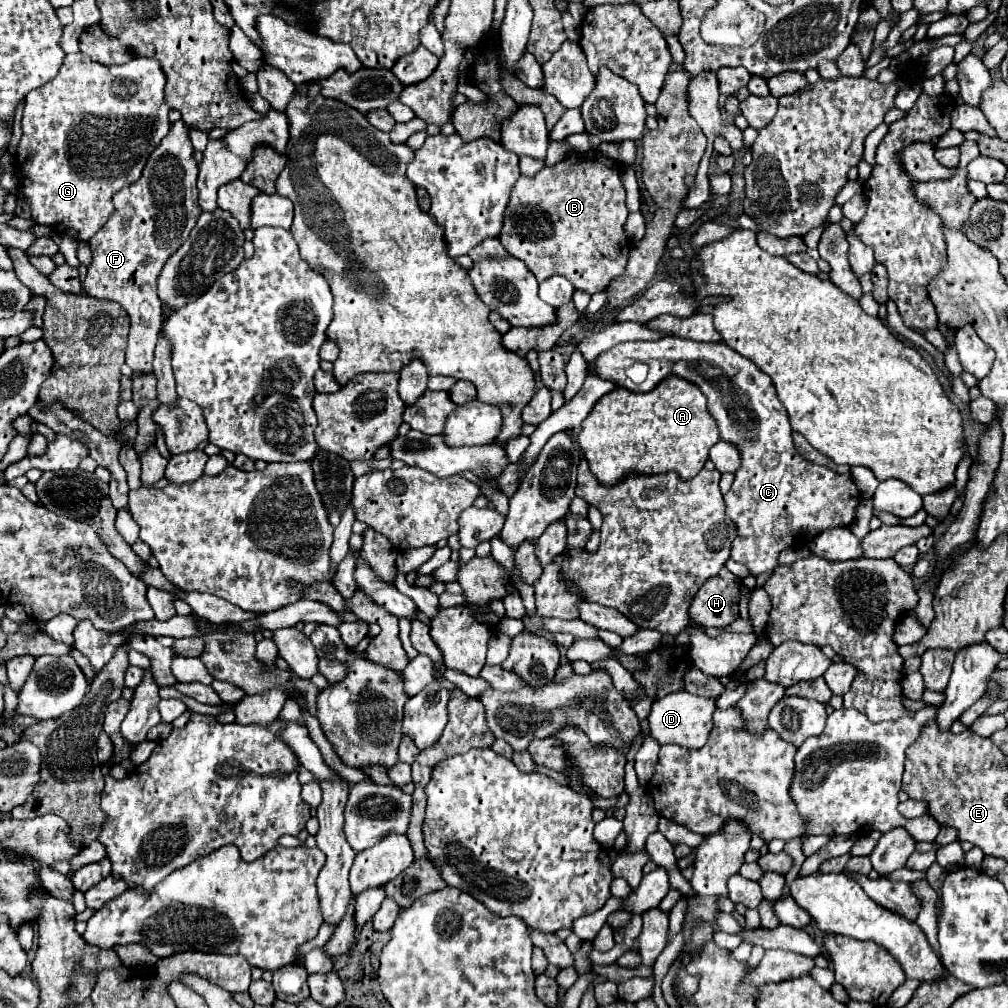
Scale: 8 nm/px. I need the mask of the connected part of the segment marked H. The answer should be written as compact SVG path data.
M721 569L695 593L689 607L689 619L703 627L717 629L725 629L727 625L731 625L737 619L735 615L739 611L739 585L739 577L735 577L727 569Z

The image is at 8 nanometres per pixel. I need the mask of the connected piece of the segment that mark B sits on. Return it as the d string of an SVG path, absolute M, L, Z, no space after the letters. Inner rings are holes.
M599 151L569 153L563 161L543 167L535 177L519 177L503 213L503 229L499 239L509 255L521 259L533 271L539 283L551 275L563 275L573 283L575 289L593 295L605 291L613 279L625 273L631 249L631 241L623 229L625 221L627 207L625 187L621 183L621 165Z

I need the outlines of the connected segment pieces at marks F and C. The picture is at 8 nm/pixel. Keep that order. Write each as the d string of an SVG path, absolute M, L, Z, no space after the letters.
M177 121L171 125L161 145L149 155L141 179L113 195L113 217L109 217L109 221L89 239L93 261L83 291L95 299L115 301L127 311L131 319L127 365L133 371L151 369L153 351L163 325L157 277L167 259L187 241L201 215L197 173L199 165L193 157L189 131L183 121Z
M665 337L659 341L645 341L645 343L639 341L621 343L601 353L589 369L597 373L601 379L613 381L619 387L625 387L629 391L639 391L639 393L655 389L657 383L669 375L683 377L695 383L703 391L703 395L707 397L709 413L715 417L719 425L721 439L737 445L741 453L741 469L737 469L735 481L731 489L725 493L725 505L727 505L727 515L735 521L739 531L739 535L733 541L731 557L747 565L755 577L773 571L777 567L779 553L795 543L796 547L800 547L803 535L805 535L805 543L809 543L821 531L831 527L843 527L843 525L847 527L853 521L855 507L859 503L859 489L855 487L851 475L849 473L839 475L829 467L813 465L811 461L807 461L797 453L791 437L793 429L787 417L787 409L777 399L771 377L765 375L747 357L727 347L725 343L699 343L681 337Z

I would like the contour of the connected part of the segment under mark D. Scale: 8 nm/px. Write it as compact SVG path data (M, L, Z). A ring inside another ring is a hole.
M677 691L653 701L647 721L659 745L671 743L685 749L701 749L707 743L709 731L713 727L713 711L715 711L715 699L691 695L689 691Z

